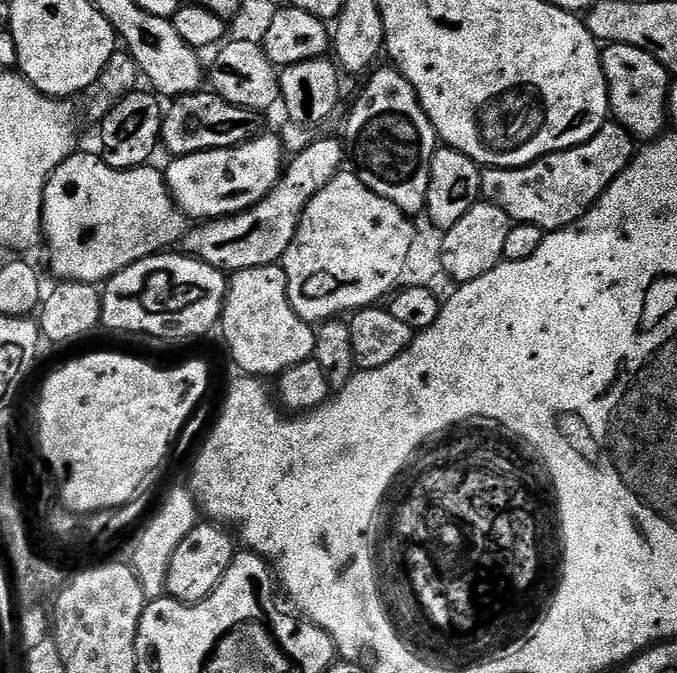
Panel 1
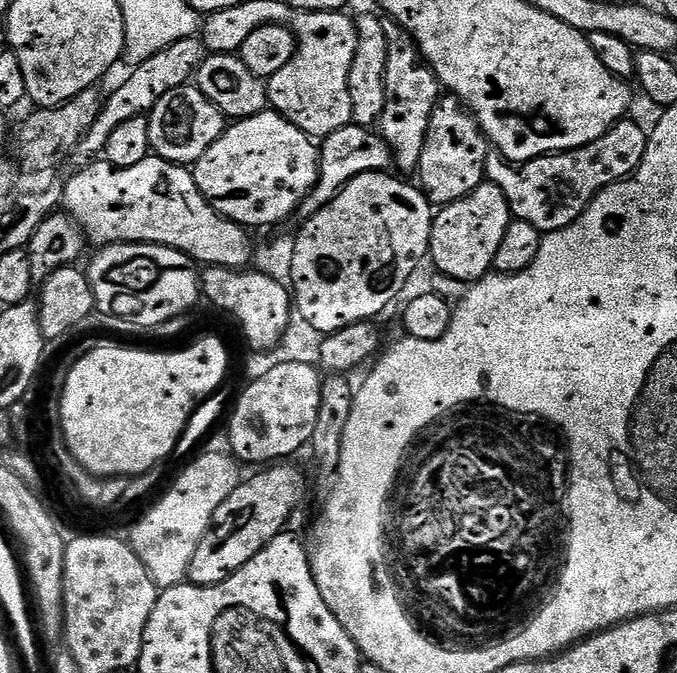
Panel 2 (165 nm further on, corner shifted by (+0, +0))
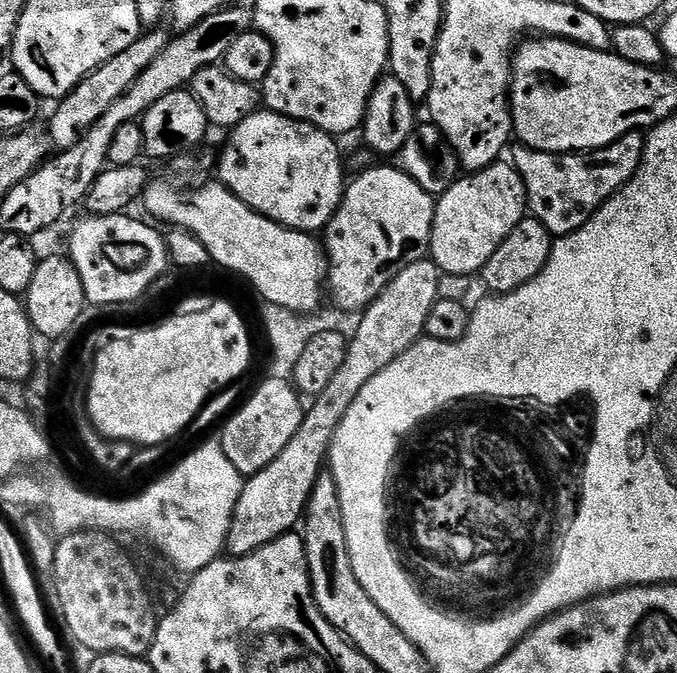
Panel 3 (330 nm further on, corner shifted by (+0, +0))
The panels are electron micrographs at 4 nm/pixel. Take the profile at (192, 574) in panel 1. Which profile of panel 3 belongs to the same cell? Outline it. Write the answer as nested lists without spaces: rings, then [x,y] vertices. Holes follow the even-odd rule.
[[[430,258],[414,262],[403,268],[384,287],[373,304],[363,309],[359,317],[360,325],[356,333],[351,333],[348,341],[342,366],[338,366],[326,390],[322,390],[322,394],[315,396],[307,405],[302,426],[298,426],[298,434],[290,438],[286,450],[282,450],[282,454],[278,454],[270,466],[245,479],[228,531],[226,552],[229,557],[257,552],[262,546],[274,542],[274,538],[284,536],[301,523],[304,507],[308,504],[317,477],[325,469],[328,449],[332,446],[337,426],[342,418],[346,418],[346,410],[350,410],[362,386],[366,386],[366,382],[370,382],[370,378],[374,378],[380,368],[390,366],[394,358],[410,350],[424,336],[430,306],[440,299],[438,282],[441,275],[440,269]]]

